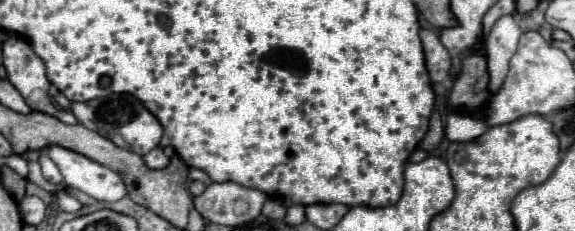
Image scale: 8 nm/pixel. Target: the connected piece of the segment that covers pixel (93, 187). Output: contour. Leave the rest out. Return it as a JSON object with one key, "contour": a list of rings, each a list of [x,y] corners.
{"contour":[[[50,145],[46,153],[58,165],[68,187],[80,189],[96,201],[120,201],[126,197],[124,181],[112,169],[82,157],[80,153],[70,153],[70,149],[62,149],[60,145]]]}

